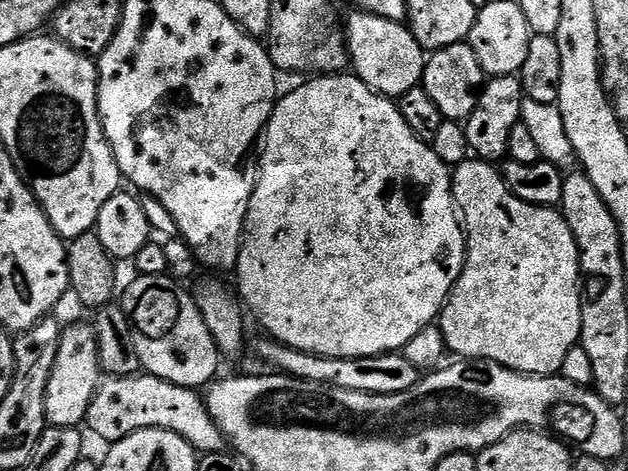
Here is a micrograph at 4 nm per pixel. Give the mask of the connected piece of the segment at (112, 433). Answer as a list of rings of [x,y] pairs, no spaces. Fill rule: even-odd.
[[[149,374],[103,379],[88,406],[85,423],[105,442],[123,440],[140,430],[159,428],[180,434],[199,454],[220,452],[224,448],[222,431],[208,414],[205,399],[195,389],[181,388]]]

